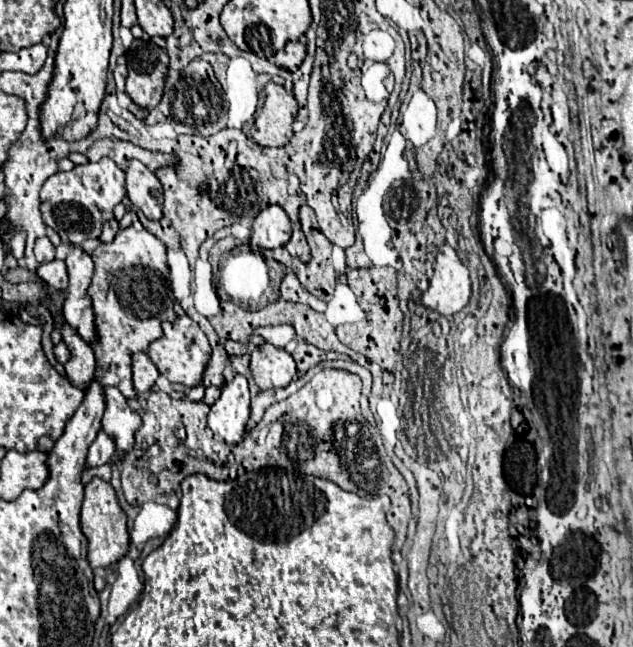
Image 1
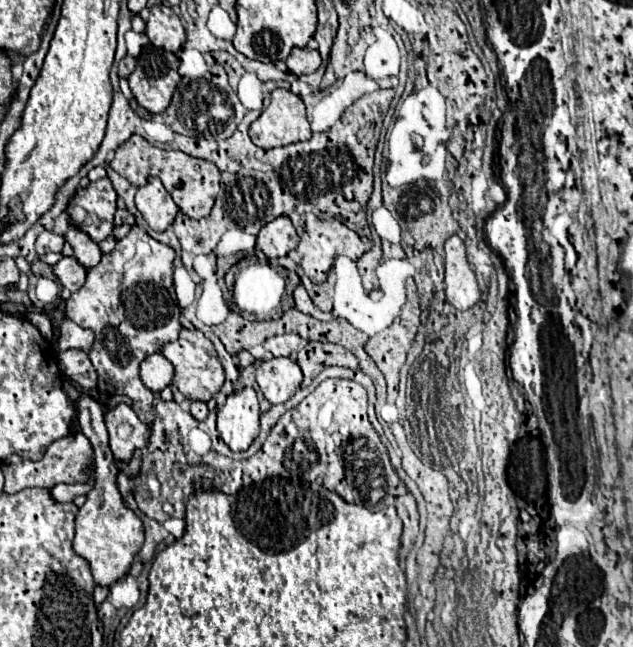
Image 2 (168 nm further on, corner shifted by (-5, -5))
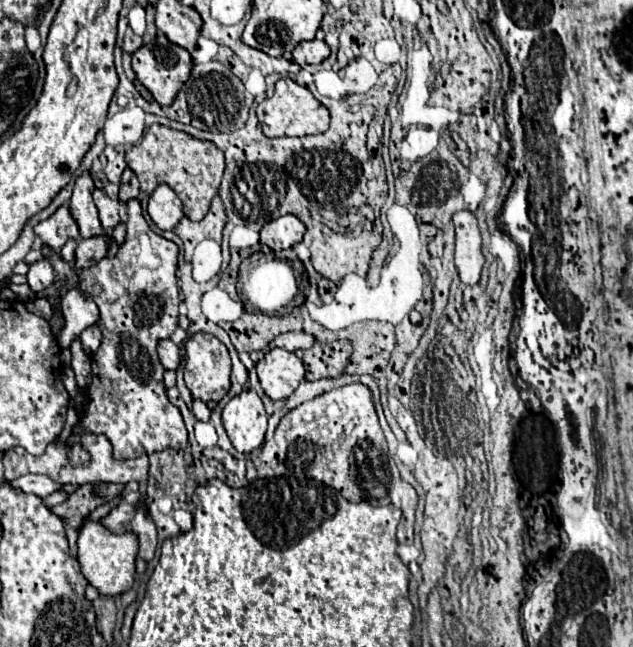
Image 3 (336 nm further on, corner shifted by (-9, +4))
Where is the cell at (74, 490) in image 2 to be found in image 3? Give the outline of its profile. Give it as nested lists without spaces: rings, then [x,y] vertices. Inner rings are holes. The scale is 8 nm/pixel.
[[[24,475],[20,479],[14,479],[12,485],[22,489],[24,493],[34,493],[38,497],[48,497],[54,491],[62,489],[62,485],[58,481],[52,481],[50,477],[44,477],[44,475]]]

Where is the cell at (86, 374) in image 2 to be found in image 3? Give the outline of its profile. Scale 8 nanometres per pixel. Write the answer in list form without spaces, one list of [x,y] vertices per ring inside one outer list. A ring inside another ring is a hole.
[[[92,325],[88,329],[84,329],[84,333],[80,335],[80,343],[82,343],[82,349],[88,357],[92,357],[96,353],[96,349],[100,347],[100,341],[102,341],[102,333],[98,329],[98,325]]]

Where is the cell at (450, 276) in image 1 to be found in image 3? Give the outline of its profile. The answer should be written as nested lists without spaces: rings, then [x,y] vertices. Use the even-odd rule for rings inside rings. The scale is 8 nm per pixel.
[[[458,211],[454,215],[456,229],[456,269],[464,285],[476,285],[484,265],[480,251],[480,231],[476,217],[470,211]]]

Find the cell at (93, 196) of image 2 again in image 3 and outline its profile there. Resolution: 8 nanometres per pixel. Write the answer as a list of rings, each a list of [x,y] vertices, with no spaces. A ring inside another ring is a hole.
[[[94,189],[92,197],[94,197],[94,203],[98,207],[102,227],[106,233],[110,233],[110,229],[114,229],[120,223],[120,201],[110,199],[104,189]]]

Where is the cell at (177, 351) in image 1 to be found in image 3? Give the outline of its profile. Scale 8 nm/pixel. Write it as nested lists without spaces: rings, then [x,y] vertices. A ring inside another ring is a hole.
[[[194,333],[184,343],[182,357],[184,357],[184,381],[192,397],[208,403],[208,401],[220,401],[228,393],[232,363],[230,363],[228,349],[216,337],[212,337],[210,333]]]

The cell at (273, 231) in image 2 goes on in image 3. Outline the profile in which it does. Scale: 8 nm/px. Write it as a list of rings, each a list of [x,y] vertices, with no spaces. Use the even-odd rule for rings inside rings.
[[[284,215],[284,217],[278,217],[278,219],[274,219],[274,221],[270,221],[268,225],[262,227],[260,241],[264,245],[268,245],[272,251],[288,249],[288,247],[302,241],[304,229],[306,227],[298,217]]]

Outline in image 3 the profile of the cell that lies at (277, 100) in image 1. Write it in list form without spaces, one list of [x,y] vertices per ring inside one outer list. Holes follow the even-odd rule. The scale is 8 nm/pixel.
[[[280,79],[276,83],[274,95],[258,105],[256,117],[266,137],[302,137],[324,133],[328,129],[328,109],[322,107],[306,87],[298,85],[292,79]]]

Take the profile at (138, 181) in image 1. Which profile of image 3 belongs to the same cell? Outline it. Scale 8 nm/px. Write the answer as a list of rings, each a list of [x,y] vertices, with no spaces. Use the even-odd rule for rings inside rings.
[[[162,183],[148,197],[148,215],[162,231],[174,229],[184,217],[182,201],[168,185]]]

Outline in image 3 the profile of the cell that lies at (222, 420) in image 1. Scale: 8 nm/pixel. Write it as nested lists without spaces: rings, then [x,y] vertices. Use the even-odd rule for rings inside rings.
[[[244,389],[240,395],[232,397],[222,411],[224,429],[240,453],[250,453],[262,445],[266,421],[266,409],[254,389]]]

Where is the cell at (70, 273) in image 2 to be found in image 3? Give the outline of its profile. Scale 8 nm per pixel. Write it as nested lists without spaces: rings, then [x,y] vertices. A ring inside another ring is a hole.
[[[104,235],[82,239],[76,247],[74,269],[82,271],[82,269],[88,269],[88,267],[96,265],[100,259],[106,257],[106,249],[108,249],[108,237],[104,237]]]

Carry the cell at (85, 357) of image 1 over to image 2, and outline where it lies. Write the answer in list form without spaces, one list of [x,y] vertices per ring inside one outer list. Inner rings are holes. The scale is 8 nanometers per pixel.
[[[68,318],[62,322],[62,326],[60,326],[60,336],[54,340],[58,353],[61,352],[61,349],[68,350],[70,348],[80,348],[80,350],[90,352],[92,342],[94,342],[94,332],[88,330],[88,328],[78,326],[76,322],[72,322],[72,320],[68,320]]]

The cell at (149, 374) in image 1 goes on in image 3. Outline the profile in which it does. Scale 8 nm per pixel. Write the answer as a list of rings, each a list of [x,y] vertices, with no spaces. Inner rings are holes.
[[[170,339],[158,343],[158,357],[160,357],[162,367],[164,367],[164,369],[172,369],[172,371],[174,371],[174,369],[180,365],[180,361],[182,361],[178,345],[174,345]]]

